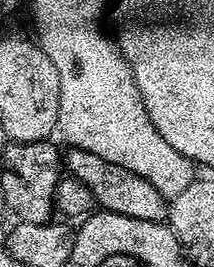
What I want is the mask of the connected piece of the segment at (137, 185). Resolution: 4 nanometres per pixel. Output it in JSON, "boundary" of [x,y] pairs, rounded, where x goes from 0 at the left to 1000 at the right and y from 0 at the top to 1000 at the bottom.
{"boundary":[[[327,554],[318,569],[294,588],[294,618],[318,659],[383,678],[425,715],[439,757],[477,787],[593,805],[612,820],[748,831],[776,824],[780,742],[724,715],[724,700],[687,685],[668,655],[631,655],[631,640],[593,640],[593,625],[556,625],[556,610],[519,610],[402,558]]]}

